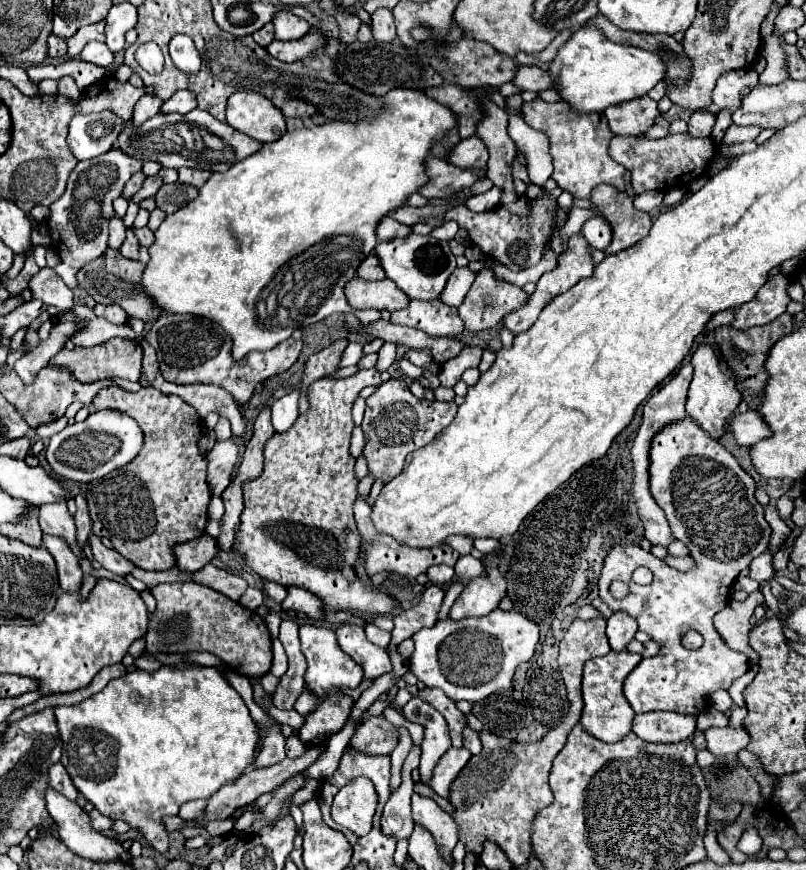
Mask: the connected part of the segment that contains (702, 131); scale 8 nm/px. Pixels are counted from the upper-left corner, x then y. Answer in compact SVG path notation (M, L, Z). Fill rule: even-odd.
M694 111L686 123L688 123L688 135L708 137L714 123L716 123L716 117L712 113L708 113L708 111Z

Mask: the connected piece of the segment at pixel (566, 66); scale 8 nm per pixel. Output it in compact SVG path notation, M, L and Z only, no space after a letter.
M588 25L578 29L568 43L558 49L556 59L550 63L550 75L554 79L554 87L572 109L578 113L602 113L610 105L646 95L664 79L666 65L660 55L638 47L616 45L608 41L598 27Z

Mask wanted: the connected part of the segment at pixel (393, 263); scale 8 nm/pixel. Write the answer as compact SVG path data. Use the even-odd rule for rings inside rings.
M412 233L404 239L378 243L376 255L386 271L386 277L390 277L410 299L420 299L420 301L440 299L440 291L444 289L448 277L456 269L456 259L448 243L434 239L430 235L422 237L422 235Z

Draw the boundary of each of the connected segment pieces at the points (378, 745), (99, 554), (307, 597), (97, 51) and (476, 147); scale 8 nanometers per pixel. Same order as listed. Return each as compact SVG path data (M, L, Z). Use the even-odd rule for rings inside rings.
M376 715L358 725L348 749L364 755L390 755L398 743L398 737L398 729L384 715Z
M96 535L90 537L90 545L92 545L92 555L94 555L94 559L96 559L104 569L108 569L108 571L112 571L112 573L116 573L116 575L120 575L120 577L126 577L126 575L132 573L134 565L132 565L128 559L124 559L118 551L104 547L102 541L100 541Z
M290 587L286 591L288 591L288 595L282 601L282 607L292 609L292 611L302 611L314 623L324 619L324 603L314 593L306 591L302 587Z
M98 41L88 43L80 55L82 55L84 61L94 63L98 67L110 67L112 61L114 61L114 53L108 49L108 45L106 43L98 43Z
M472 135L468 139L462 139L454 147L454 151L450 153L448 161L452 165L458 165L458 167L474 167L474 169L480 169L480 167L486 167L488 149L486 149L486 145L482 143L482 139L478 135Z

